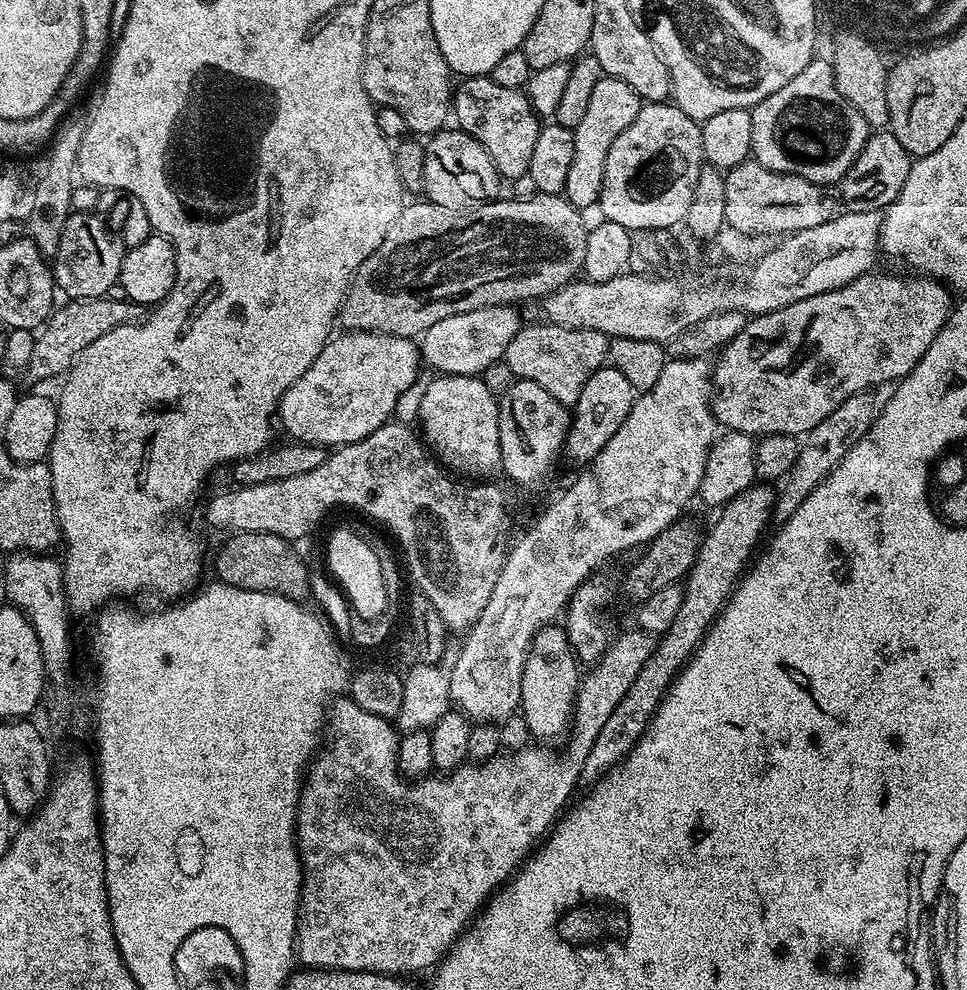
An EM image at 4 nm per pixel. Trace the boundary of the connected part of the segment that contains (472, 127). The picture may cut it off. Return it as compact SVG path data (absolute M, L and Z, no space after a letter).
M491 75L469 76L455 85L451 111L455 127L482 144L505 181L527 176L534 142L542 127L541 117L530 106L527 91L498 86Z

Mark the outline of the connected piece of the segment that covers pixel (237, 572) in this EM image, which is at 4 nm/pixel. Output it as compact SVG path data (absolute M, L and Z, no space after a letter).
M258 531L233 533L222 548L215 560L214 568L221 583L238 586L242 590L258 590L259 592L276 593L291 600L307 601L310 593L310 568L307 567L301 556L296 552L297 548L291 541L278 537L276 534L263 534Z

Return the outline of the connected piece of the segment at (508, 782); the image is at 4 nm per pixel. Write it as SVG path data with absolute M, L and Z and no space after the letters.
M639 630L624 632L617 640L615 637L609 643L604 655L583 673L580 686L576 690L574 723L567 737L568 749L561 756L551 752L548 749L551 747L548 746L529 746L519 748L511 754L497 754L483 762L465 762L447 774L432 774L415 782L409 782L401 776L400 767L396 765L400 736L398 731L396 732L395 723L378 714L370 714L370 710L362 710L362 706L355 704L351 698L337 699L331 705L330 715L326 720L326 743L319 749L318 755L307 769L306 779L300 789L300 805L296 807L296 849L300 851L300 865L304 871L304 881L300 887L300 916L296 920L296 954L299 963L309 968L336 968L339 972L385 974L420 972L423 968L431 969L439 964L445 952L456 943L456 937L481 911L485 901L517 871L521 861L537 847L541 837L555 825L558 817L565 811L569 803L567 800L580 784L580 771L586 762L586 754L590 754L590 746L594 746L594 738L598 738L598 733L606 726L606 720L610 718L610 714L614 714L614 708L622 702L626 690L630 690L630 684L634 682L634 678L638 678L638 672L642 670L642 666L646 666L646 660L655 648L656 640L651 634Z

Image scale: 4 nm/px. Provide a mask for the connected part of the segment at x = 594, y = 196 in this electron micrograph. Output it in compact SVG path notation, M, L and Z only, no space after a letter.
M604 76L594 86L590 103L582 122L574 129L574 159L570 161L570 171L566 174L566 186L562 193L564 199L574 207L587 210L595 205L602 190L602 174L606 174L606 154L610 154L610 146L614 146L614 138L634 122L641 106L641 98L626 82L613 76Z

